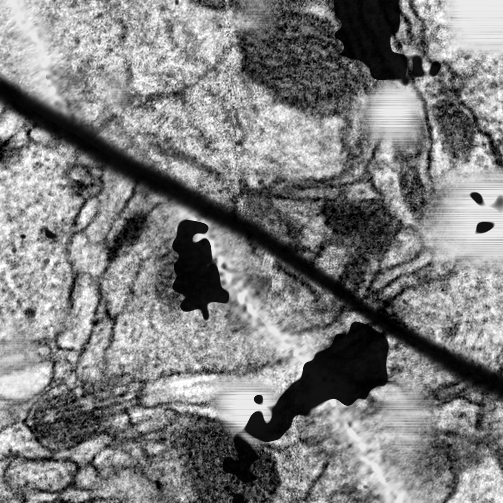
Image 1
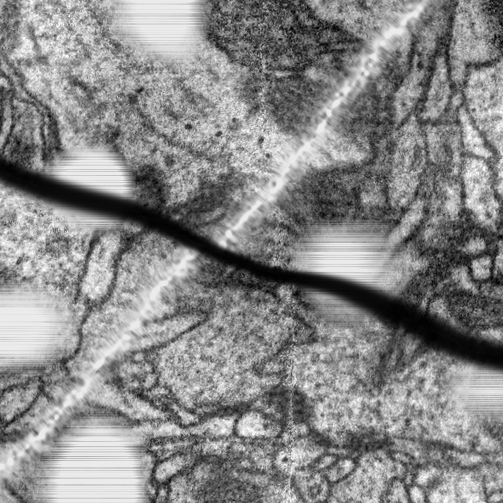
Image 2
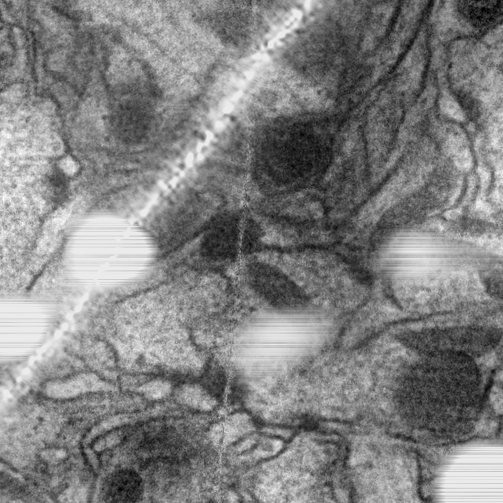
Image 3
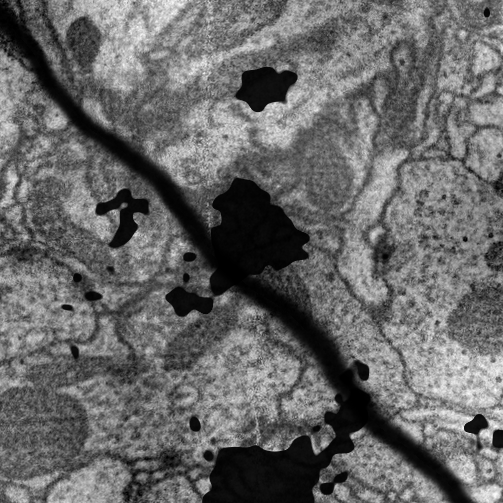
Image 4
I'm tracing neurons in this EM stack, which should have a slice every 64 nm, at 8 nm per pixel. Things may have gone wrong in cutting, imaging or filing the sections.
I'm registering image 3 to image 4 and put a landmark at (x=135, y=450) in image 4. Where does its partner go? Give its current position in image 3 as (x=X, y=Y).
(x=340, y=410)

